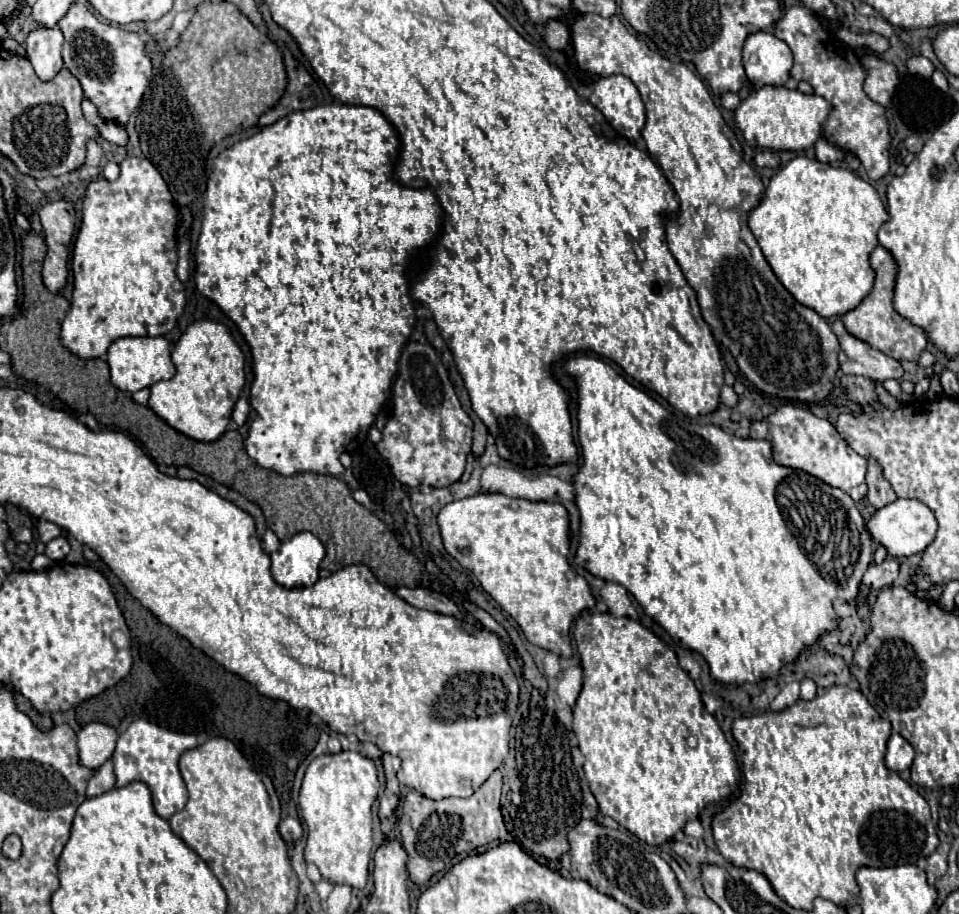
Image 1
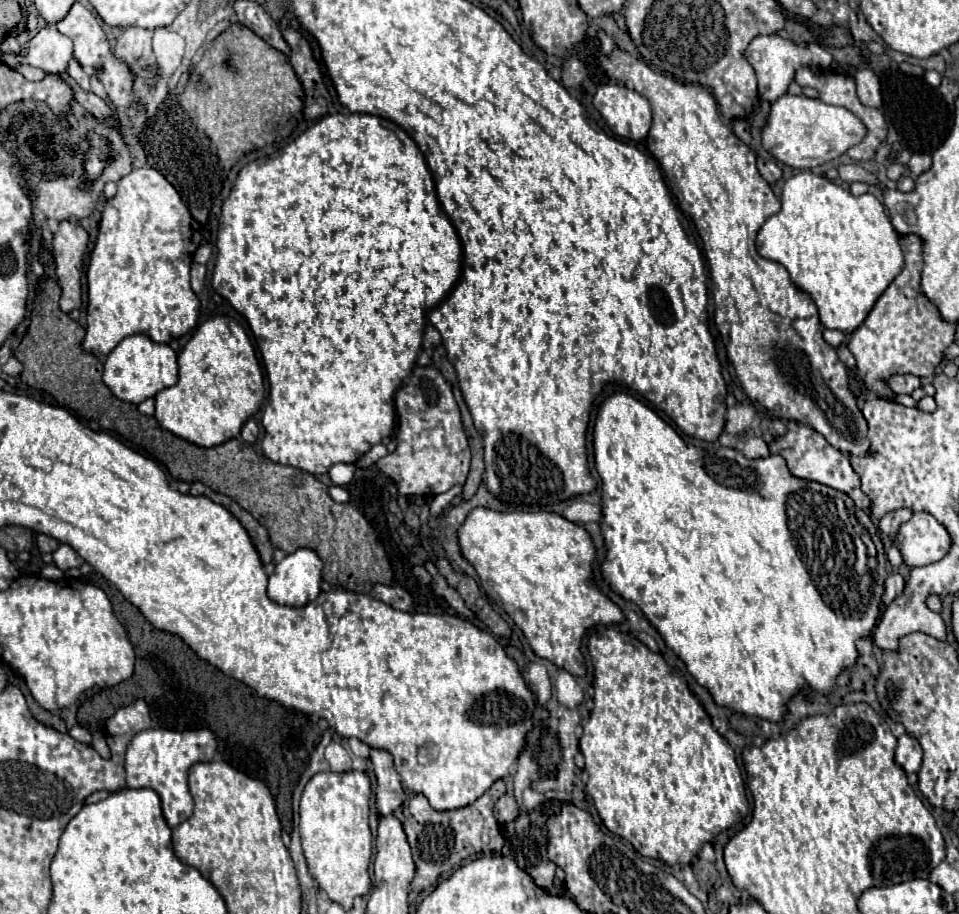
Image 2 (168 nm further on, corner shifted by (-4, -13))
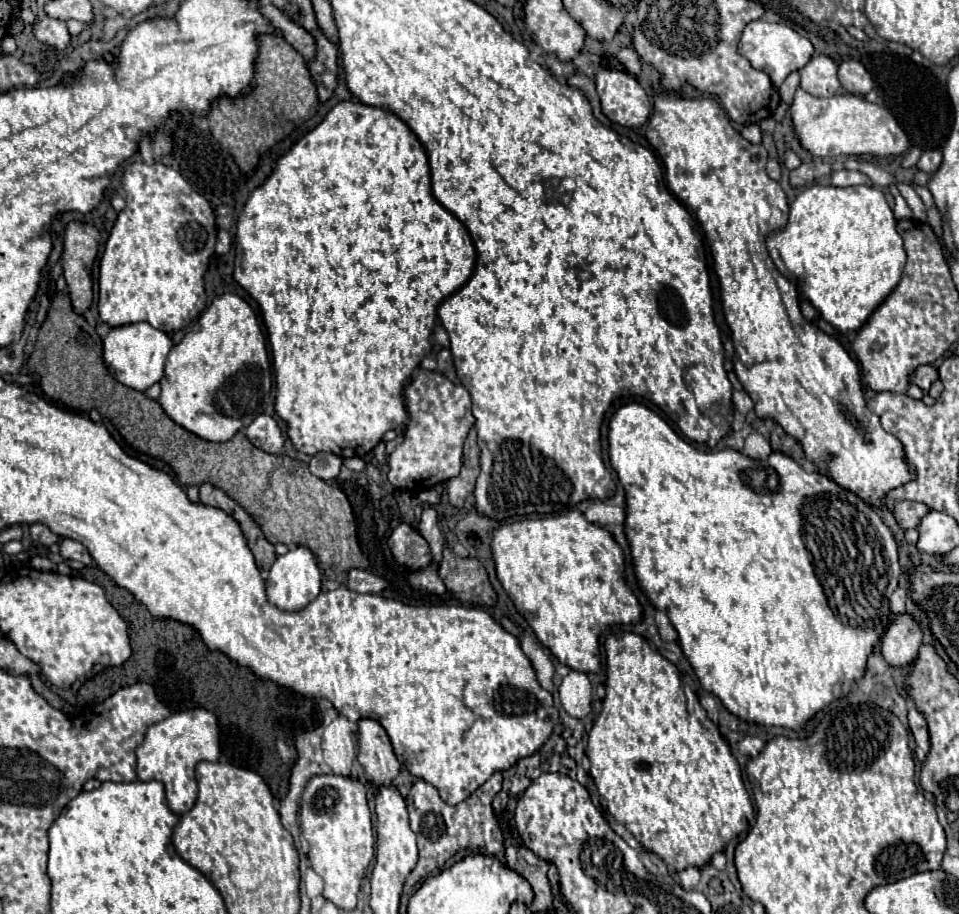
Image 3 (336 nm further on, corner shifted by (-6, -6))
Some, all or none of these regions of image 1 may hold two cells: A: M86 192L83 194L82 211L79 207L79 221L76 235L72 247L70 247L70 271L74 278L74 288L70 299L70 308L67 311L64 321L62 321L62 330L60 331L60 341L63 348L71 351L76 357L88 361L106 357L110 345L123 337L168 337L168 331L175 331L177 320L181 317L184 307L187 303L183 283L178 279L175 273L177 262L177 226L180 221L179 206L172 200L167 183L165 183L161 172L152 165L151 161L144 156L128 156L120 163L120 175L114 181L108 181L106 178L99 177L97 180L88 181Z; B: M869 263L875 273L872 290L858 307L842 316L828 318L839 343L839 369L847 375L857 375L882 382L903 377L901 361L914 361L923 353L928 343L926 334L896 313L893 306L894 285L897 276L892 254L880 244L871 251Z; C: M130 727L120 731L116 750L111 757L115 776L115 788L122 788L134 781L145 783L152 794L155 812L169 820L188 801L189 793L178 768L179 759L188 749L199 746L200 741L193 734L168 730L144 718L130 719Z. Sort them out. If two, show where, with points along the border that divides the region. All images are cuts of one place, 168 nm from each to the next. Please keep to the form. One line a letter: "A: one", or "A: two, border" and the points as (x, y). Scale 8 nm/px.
A: one
B: two, border (841, 316), (840, 320), (849, 332), (899, 362)
C: one

